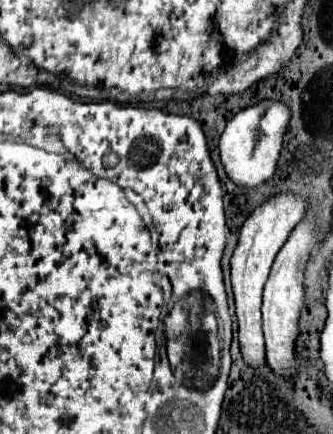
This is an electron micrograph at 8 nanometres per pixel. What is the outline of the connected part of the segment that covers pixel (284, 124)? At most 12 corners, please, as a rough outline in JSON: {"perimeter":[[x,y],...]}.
{"perimeter":[[263,99],[241,109],[219,139],[239,187],[277,171],[291,107]]}

